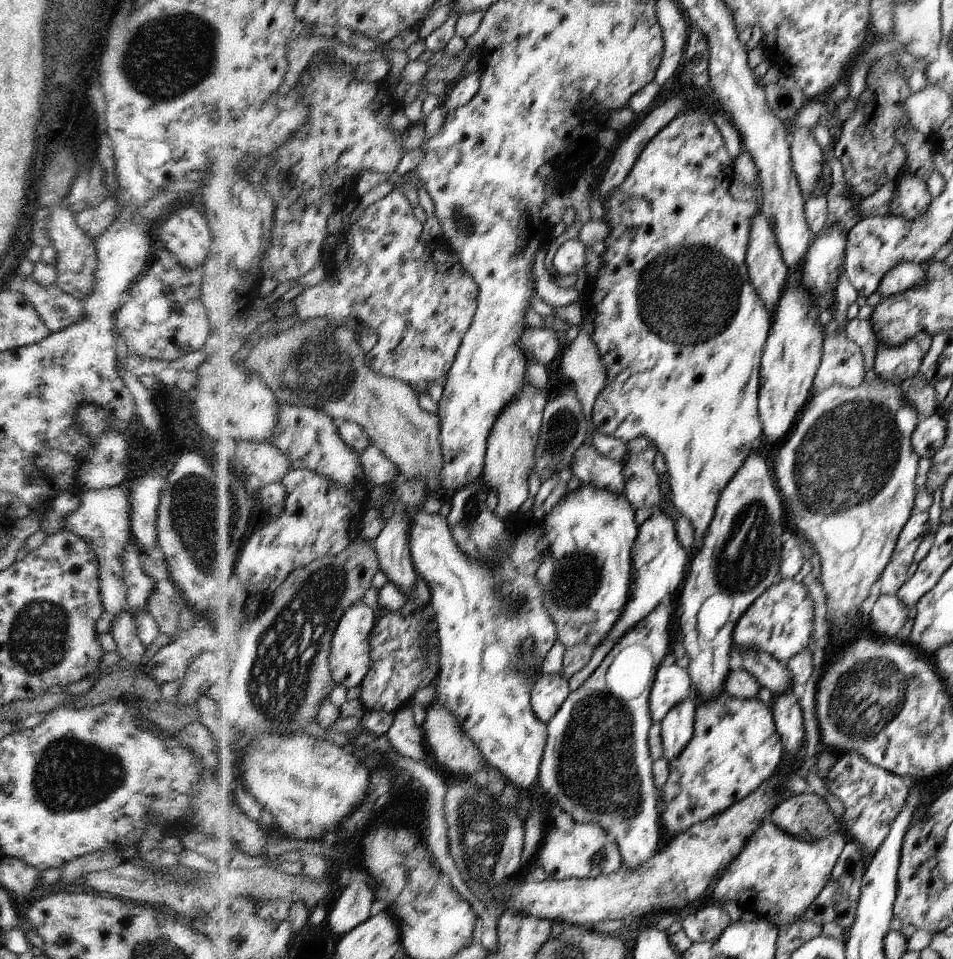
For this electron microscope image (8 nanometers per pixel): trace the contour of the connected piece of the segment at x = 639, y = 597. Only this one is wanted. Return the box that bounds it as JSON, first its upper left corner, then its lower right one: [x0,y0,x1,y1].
[605,511,686,641]

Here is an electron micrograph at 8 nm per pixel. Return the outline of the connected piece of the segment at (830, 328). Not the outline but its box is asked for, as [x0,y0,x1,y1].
[813,321,864,394]

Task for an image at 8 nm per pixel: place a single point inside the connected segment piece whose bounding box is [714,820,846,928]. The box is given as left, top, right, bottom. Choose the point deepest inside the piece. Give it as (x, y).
(785, 875)

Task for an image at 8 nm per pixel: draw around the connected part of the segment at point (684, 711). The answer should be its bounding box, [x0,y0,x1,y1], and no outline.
[661,696,696,762]

